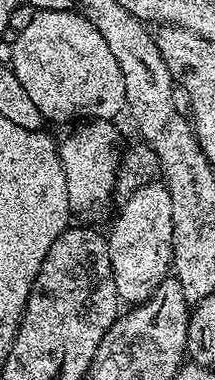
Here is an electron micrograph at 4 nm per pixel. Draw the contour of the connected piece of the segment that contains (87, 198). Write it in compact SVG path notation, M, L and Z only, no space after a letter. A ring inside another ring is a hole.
M108 118L85 120L80 123L78 130L73 130L65 139L60 139L59 153L61 166L65 170L67 180L67 200L70 211L77 214L101 214L109 206L109 201L114 201L117 188L117 164L119 149L117 150L117 130L114 123Z

